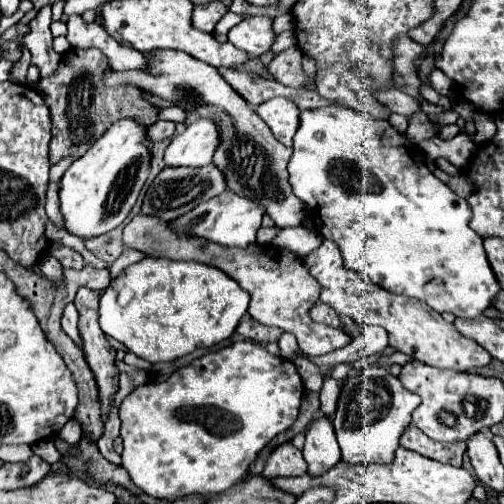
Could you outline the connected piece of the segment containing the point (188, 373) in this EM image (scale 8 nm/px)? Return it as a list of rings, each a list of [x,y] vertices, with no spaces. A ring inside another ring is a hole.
[[[237,341],[233,345],[213,349],[191,365],[173,373],[159,383],[137,387],[121,405],[121,437],[123,437],[123,467],[135,487],[155,499],[177,501],[185,495],[209,495],[227,491],[247,473],[259,451],[279,433],[287,431],[297,415],[305,387],[295,365],[287,359],[273,357],[265,347]]]

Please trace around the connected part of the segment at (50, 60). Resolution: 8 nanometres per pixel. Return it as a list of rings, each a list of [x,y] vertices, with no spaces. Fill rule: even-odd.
[[[43,7],[39,15],[29,23],[30,33],[23,39],[23,45],[31,53],[31,65],[35,65],[41,77],[49,77],[55,73],[61,61],[61,55],[53,51],[53,35],[51,35],[51,7]]]

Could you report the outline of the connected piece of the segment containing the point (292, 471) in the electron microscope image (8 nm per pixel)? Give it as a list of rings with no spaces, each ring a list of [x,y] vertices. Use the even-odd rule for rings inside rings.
[[[283,443],[277,447],[263,471],[265,479],[275,479],[275,477],[289,477],[289,475],[303,475],[307,471],[307,463],[301,455],[299,449],[295,449],[291,443]]]

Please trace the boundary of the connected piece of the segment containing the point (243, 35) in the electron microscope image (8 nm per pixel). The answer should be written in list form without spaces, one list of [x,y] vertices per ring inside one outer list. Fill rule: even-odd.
[[[265,15],[247,17],[229,31],[229,43],[247,51],[253,57],[271,51],[275,37],[277,33],[273,31],[273,19]]]

